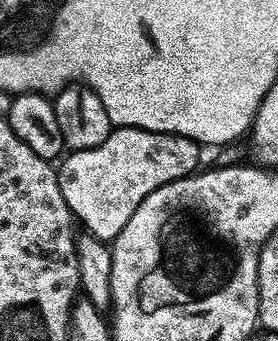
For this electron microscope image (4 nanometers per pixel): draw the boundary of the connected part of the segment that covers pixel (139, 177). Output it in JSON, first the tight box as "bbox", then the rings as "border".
{"bbox":[56,127,200,243],"border":[[[118,127],[111,131],[108,139],[104,139],[104,143],[91,149],[76,149],[67,152],[61,158],[56,169],[60,195],[64,195],[64,203],[68,203],[68,207],[80,222],[81,228],[83,225],[86,228],[83,230],[89,236],[98,241],[110,243],[120,235],[124,223],[132,219],[132,211],[136,211],[138,204],[148,195],[152,195],[152,191],[178,181],[182,177],[189,177],[199,168],[198,152],[200,152],[198,142],[175,133],[153,133],[147,129]]]}

